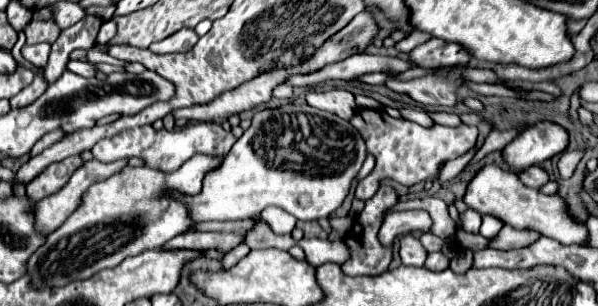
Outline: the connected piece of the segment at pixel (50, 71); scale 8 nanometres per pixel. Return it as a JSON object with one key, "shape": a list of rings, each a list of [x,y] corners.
{"shape":[[[85,16],[83,20],[79,20],[77,24],[73,24],[71,28],[63,30],[59,40],[53,44],[49,62],[45,66],[45,78],[49,78],[49,82],[55,82],[67,68],[69,62],[69,54],[77,48],[91,48],[95,44],[95,36],[101,28],[103,20],[97,16]]]}

